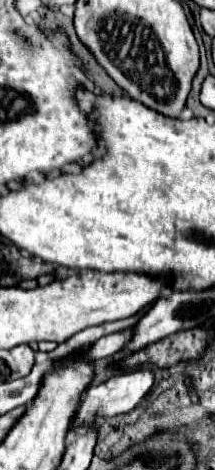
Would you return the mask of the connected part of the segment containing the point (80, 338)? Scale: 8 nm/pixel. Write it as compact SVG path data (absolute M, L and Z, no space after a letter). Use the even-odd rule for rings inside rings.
M145 310L129 317L127 319L104 323L99 326L86 328L79 333L76 333L67 341L59 344L56 349L48 352L48 357L51 360L63 358L69 353L83 347L83 345L93 345L101 337L120 331L125 327L130 327L136 324L136 322L145 314Z

